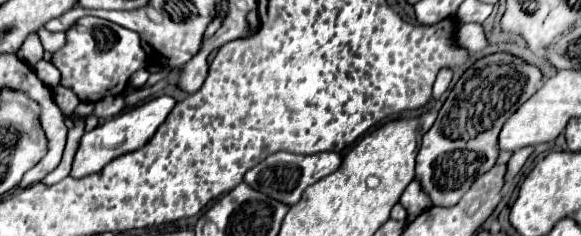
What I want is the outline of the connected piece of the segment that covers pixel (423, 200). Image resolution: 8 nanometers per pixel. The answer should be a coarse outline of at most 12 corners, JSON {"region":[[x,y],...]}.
{"region":[[418,181],[402,193],[400,203],[408,213],[422,213],[432,205]]}

